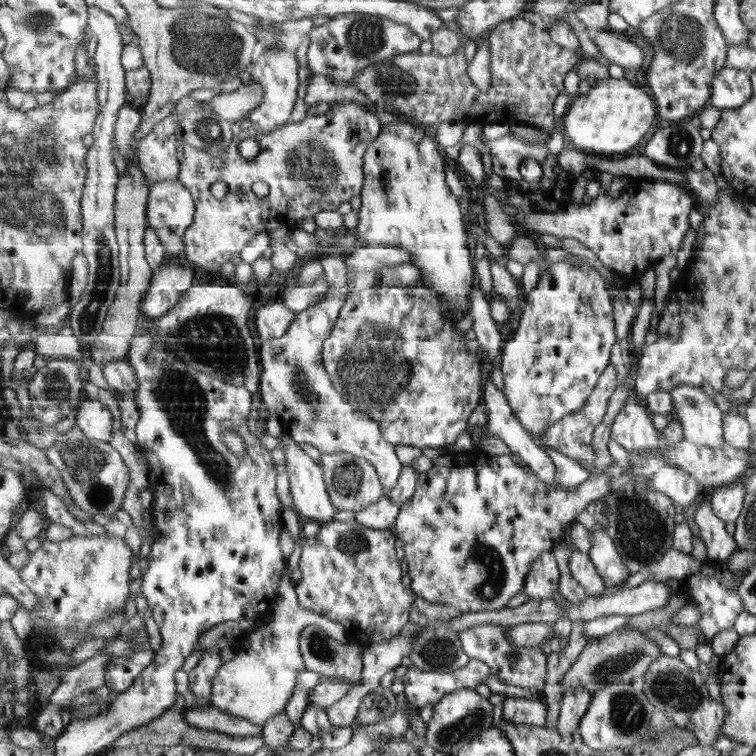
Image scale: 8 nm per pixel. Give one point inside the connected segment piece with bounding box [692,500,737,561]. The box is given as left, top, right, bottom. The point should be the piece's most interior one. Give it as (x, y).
(719, 544)

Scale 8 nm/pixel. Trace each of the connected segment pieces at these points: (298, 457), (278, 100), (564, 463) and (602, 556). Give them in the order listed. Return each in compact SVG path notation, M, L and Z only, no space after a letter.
M287 431L280 434L282 442L279 443L285 454L286 471L289 473L291 485L291 494L293 495L294 508L303 519L314 519L322 523L333 521L333 516L338 508L332 503L329 496L328 484L324 479L324 468L317 465L317 462L297 444L297 441L291 437Z
M272 46L272 48L263 49L255 60L250 64L249 71L255 83L265 87L265 99L261 105L249 115L253 122L253 129L263 131L265 135L273 134L273 131L281 129L284 125L291 122L291 112L295 110L295 102L299 98L299 62L295 51L282 46Z
M548 448L550 457L556 464L556 482L558 486L564 489L583 489L587 478L589 478L589 470L582 463L571 458L558 450Z
M601 524L600 529L588 533L588 536L592 540L591 560L597 567L599 576L603 577L607 588L618 588L627 578L634 575L619 554L615 541L605 525Z

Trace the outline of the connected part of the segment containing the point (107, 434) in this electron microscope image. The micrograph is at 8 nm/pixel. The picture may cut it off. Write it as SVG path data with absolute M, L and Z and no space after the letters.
M87 398L83 401L76 412L75 424L83 429L83 434L88 437L105 440L108 443L112 439L113 414L99 400Z

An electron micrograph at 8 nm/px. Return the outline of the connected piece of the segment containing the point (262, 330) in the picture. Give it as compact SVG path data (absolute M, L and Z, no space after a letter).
M283 302L263 306L263 308L259 306L255 312L255 325L261 340L264 342L281 338L287 334L289 327L296 319L296 315L296 312L285 306Z

